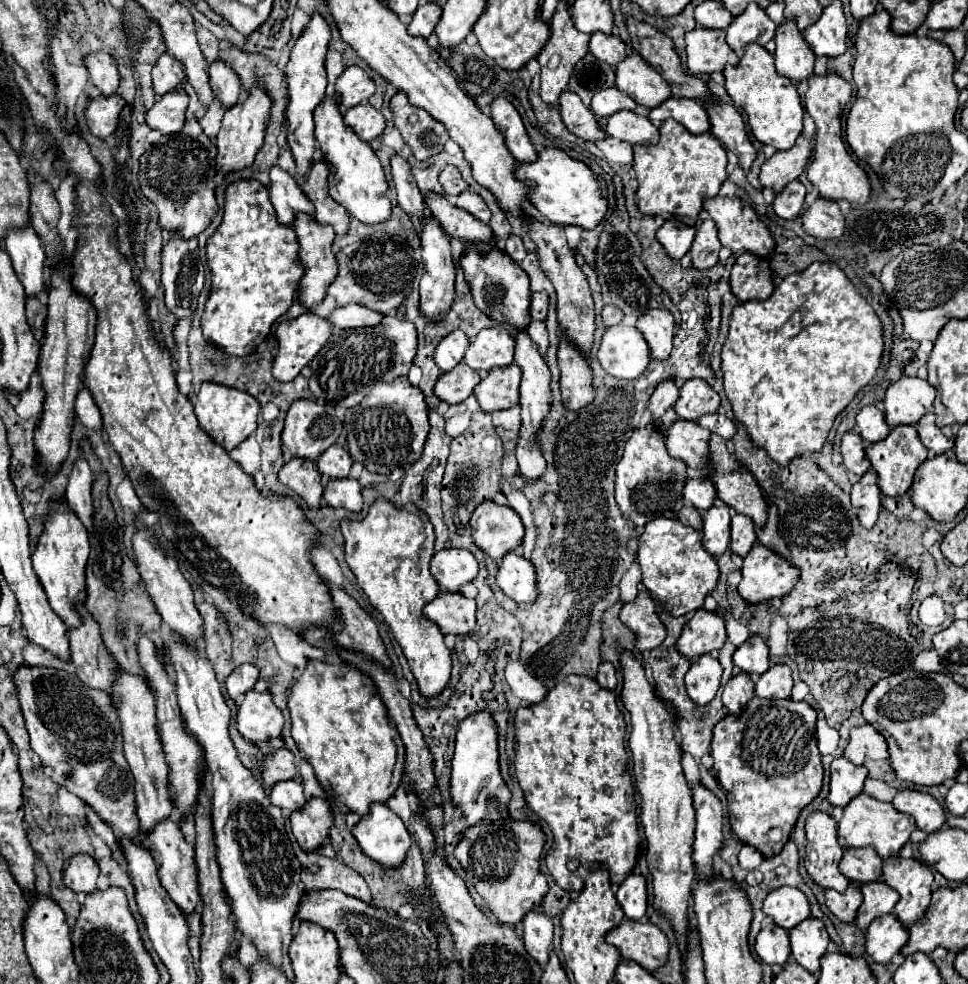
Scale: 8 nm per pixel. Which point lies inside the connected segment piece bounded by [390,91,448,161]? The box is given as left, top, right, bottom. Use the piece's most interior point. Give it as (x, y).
(423, 134)

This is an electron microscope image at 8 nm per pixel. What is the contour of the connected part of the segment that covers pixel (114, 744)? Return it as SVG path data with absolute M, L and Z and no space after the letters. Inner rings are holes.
M24 665L18 669L14 681L18 687L26 729L30 733L30 745L34 753L38 753L38 757L42 759L42 765L52 769L52 781L68 789L76 797L84 799L114 831L120 831L118 835L126 835L140 845L138 815L134 813L134 779L124 759L122 729L120 729L118 713L110 703L110 697L98 691L98 703L96 703L94 689L84 685L76 675L58 669L40 669L40 667Z

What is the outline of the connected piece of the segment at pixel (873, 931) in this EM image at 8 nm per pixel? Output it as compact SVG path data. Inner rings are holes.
M892 913L876 917L866 929L866 953L878 963L888 963L906 941L908 929Z

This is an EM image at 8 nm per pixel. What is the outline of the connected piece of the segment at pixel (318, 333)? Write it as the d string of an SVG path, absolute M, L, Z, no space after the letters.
M310 311L300 315L300 317L296 317L296 319L282 321L278 325L278 329L276 329L278 355L274 357L274 363L272 363L274 379L292 381L300 373L300 369L304 365L308 365L314 359L314 355L326 345L328 337L330 337L330 329L332 329L332 325L326 319L322 319L322 317L318 317L316 313L310 313Z

